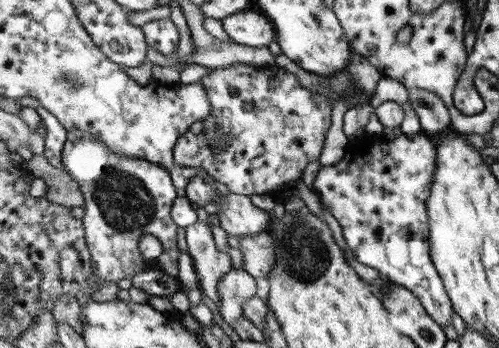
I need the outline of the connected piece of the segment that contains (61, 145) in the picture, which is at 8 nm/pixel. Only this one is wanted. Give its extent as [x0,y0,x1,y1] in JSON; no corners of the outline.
[36,103,69,170]

